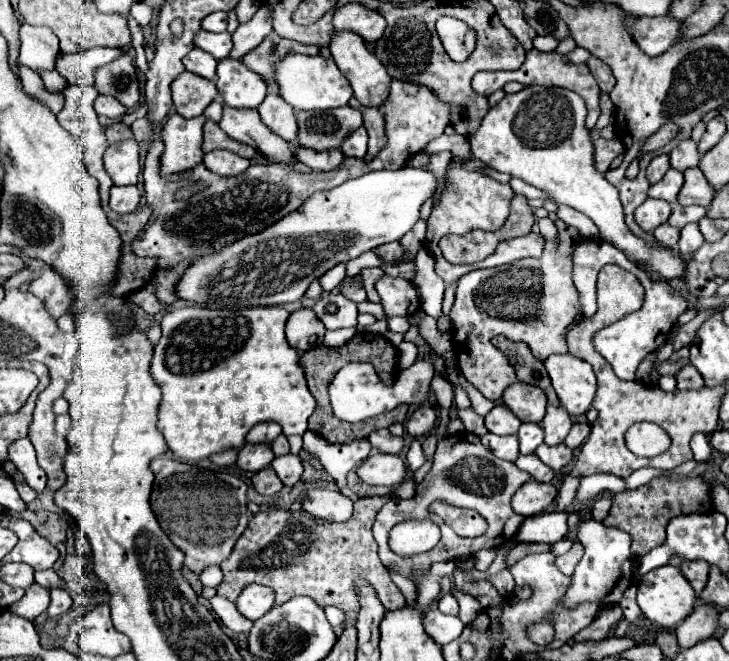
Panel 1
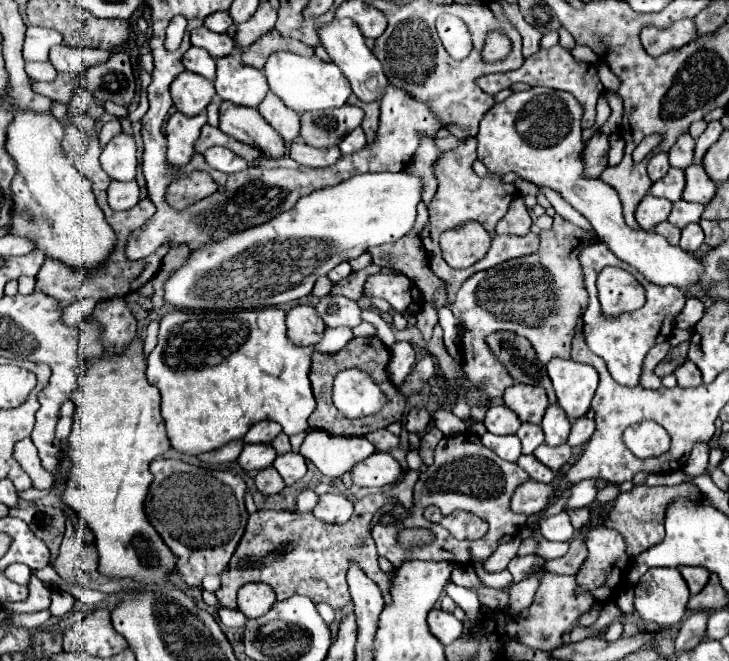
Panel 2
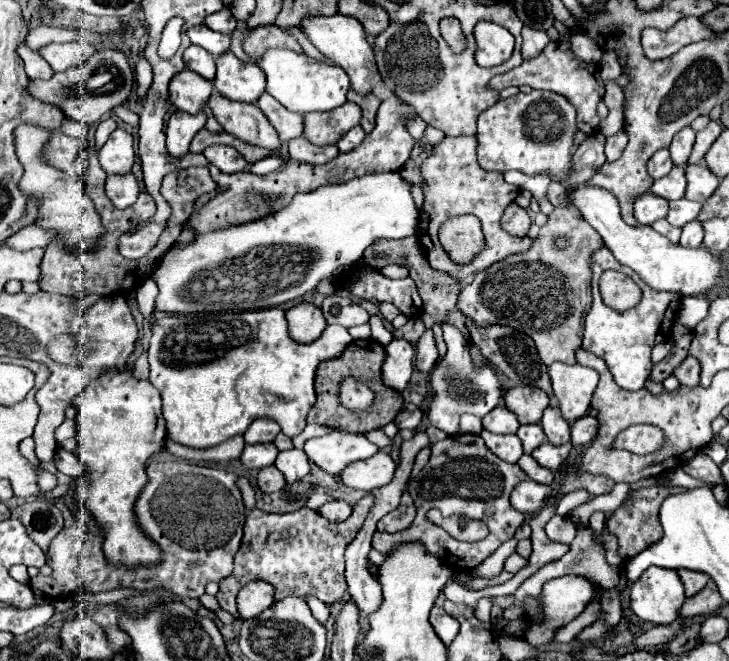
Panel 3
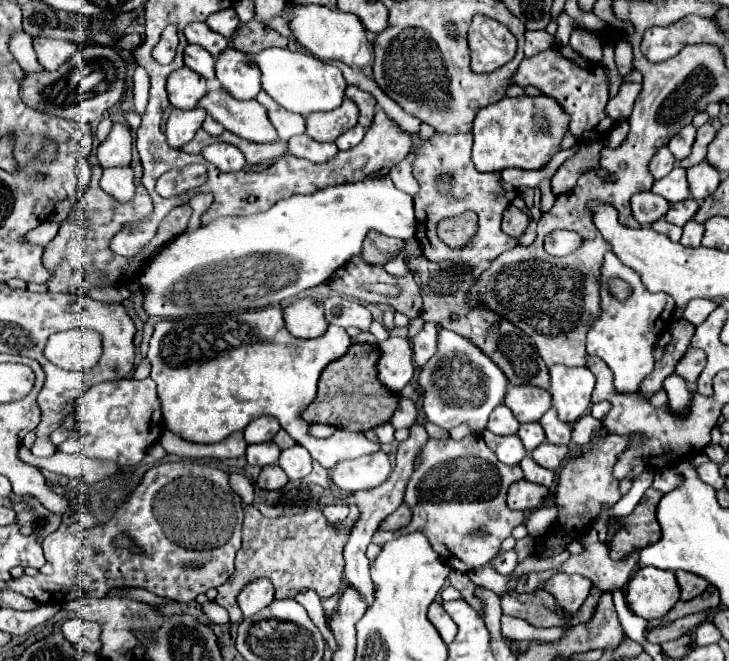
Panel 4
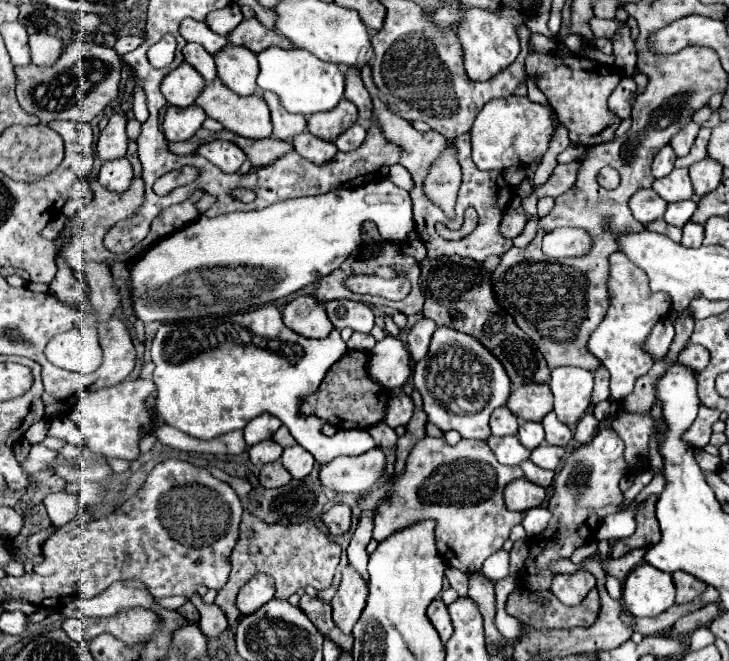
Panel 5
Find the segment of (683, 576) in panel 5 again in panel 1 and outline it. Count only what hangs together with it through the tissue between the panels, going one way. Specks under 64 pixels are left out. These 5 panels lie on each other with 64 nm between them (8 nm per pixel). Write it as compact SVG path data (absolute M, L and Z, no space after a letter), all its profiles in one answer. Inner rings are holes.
M694 560L694 562L682 562L680 570L686 576L686 580L690 582L690 586L694 588L696 596L704 590L706 582L708 582L708 568L710 564L704 564L704 560Z

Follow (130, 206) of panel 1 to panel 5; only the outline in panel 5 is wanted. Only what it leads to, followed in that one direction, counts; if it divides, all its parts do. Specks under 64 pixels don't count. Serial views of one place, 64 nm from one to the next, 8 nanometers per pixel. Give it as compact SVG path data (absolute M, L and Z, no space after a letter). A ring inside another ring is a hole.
M126 158L104 162L98 174L98 182L112 192L128 190L130 180L132 180L132 166Z

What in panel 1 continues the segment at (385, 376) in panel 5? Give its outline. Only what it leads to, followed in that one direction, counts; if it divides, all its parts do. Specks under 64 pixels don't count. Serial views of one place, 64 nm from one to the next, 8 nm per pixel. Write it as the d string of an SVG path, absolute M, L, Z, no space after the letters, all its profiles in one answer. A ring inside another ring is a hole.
M402 342L400 346L396 346L398 350L398 370L404 370L404 368L410 368L414 362L416 362L416 356L418 356L418 348L412 344L412 342Z

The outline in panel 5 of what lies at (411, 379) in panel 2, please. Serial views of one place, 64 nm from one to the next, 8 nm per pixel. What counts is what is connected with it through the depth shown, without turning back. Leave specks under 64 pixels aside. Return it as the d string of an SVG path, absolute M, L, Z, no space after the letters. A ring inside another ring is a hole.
M420 318L408 332L408 352L414 360L420 360L428 352L430 336L436 330L436 324L428 318Z

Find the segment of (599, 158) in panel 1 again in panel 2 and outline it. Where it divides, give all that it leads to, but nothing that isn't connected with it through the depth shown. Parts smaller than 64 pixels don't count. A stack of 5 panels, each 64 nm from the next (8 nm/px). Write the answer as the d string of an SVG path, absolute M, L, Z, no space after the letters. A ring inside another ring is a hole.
M594 134L588 142L586 148L582 152L582 160L584 160L584 174L598 178L600 172L608 166L606 154L608 154L608 136L606 134Z

